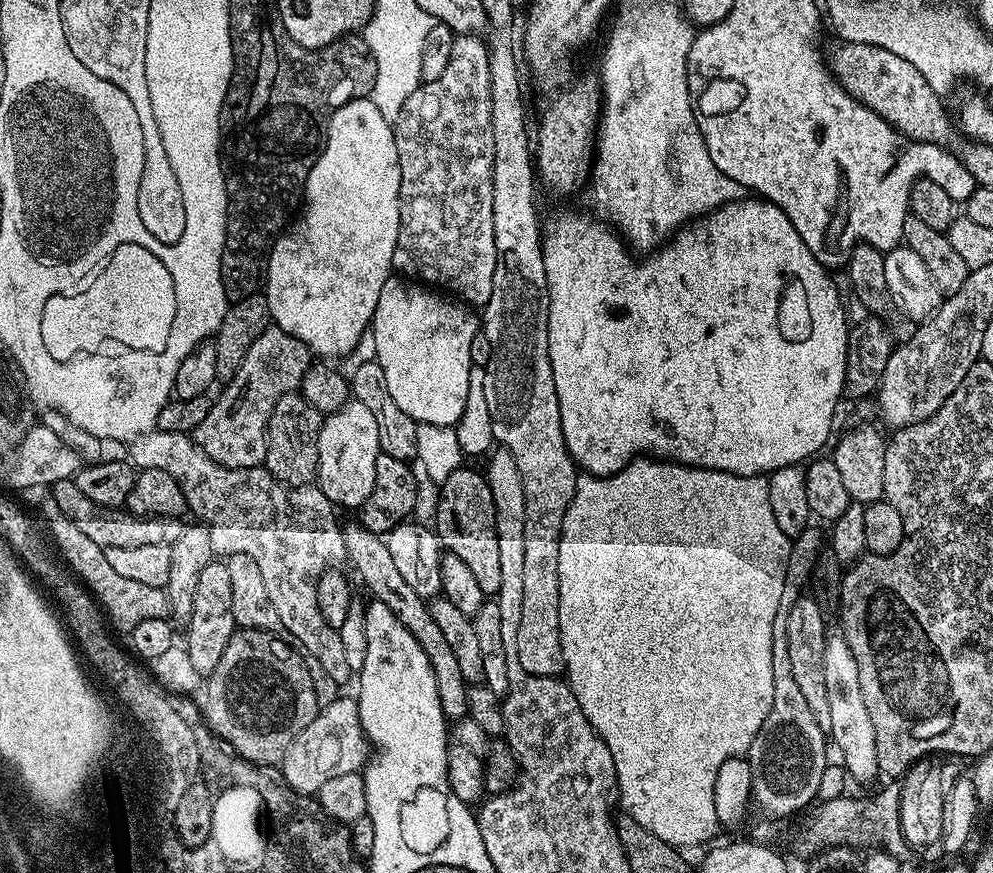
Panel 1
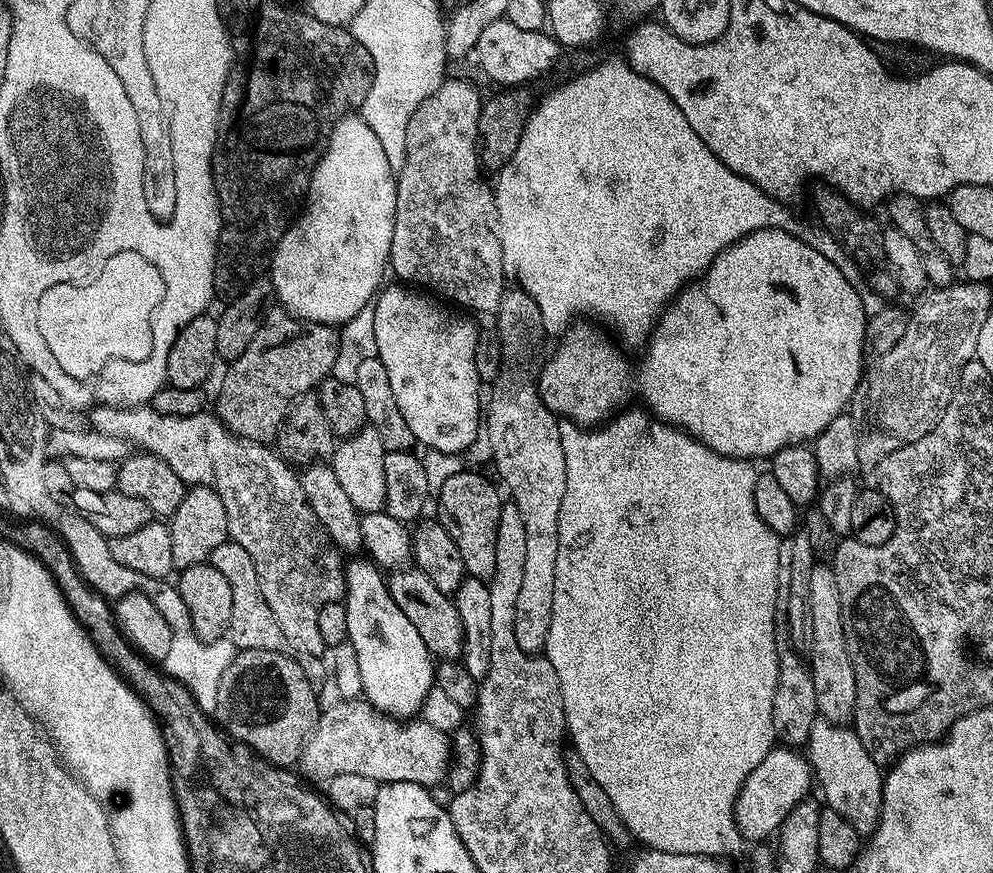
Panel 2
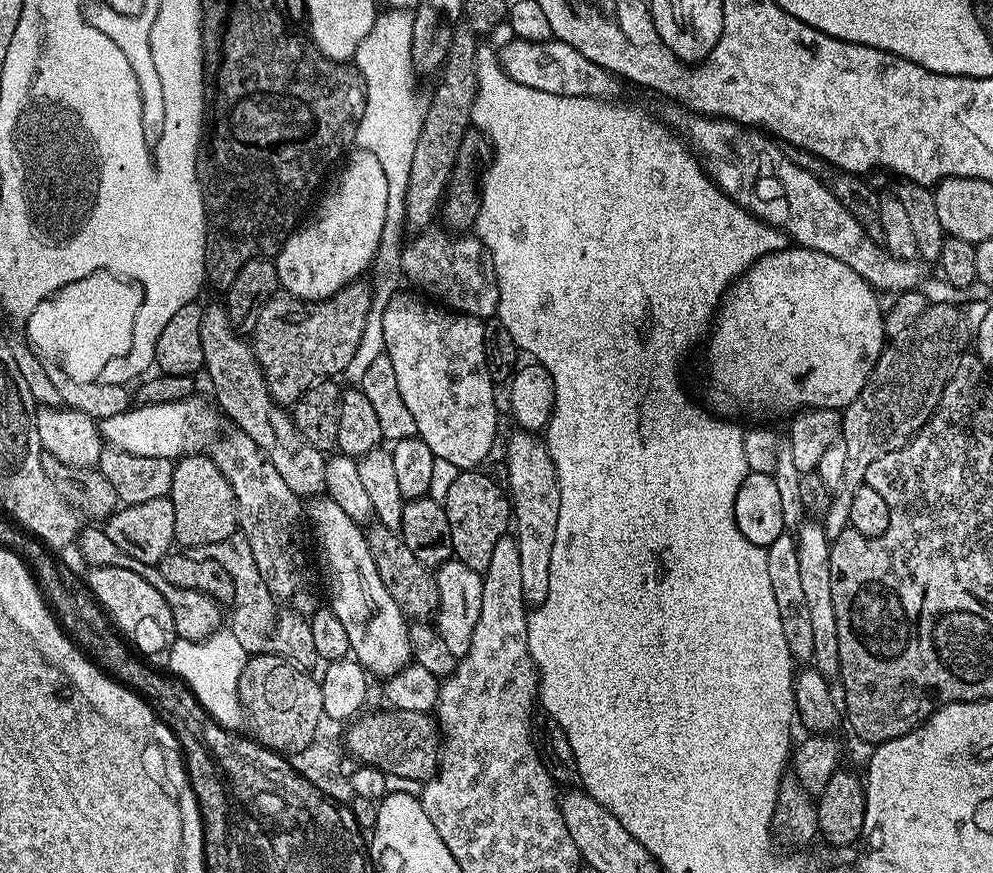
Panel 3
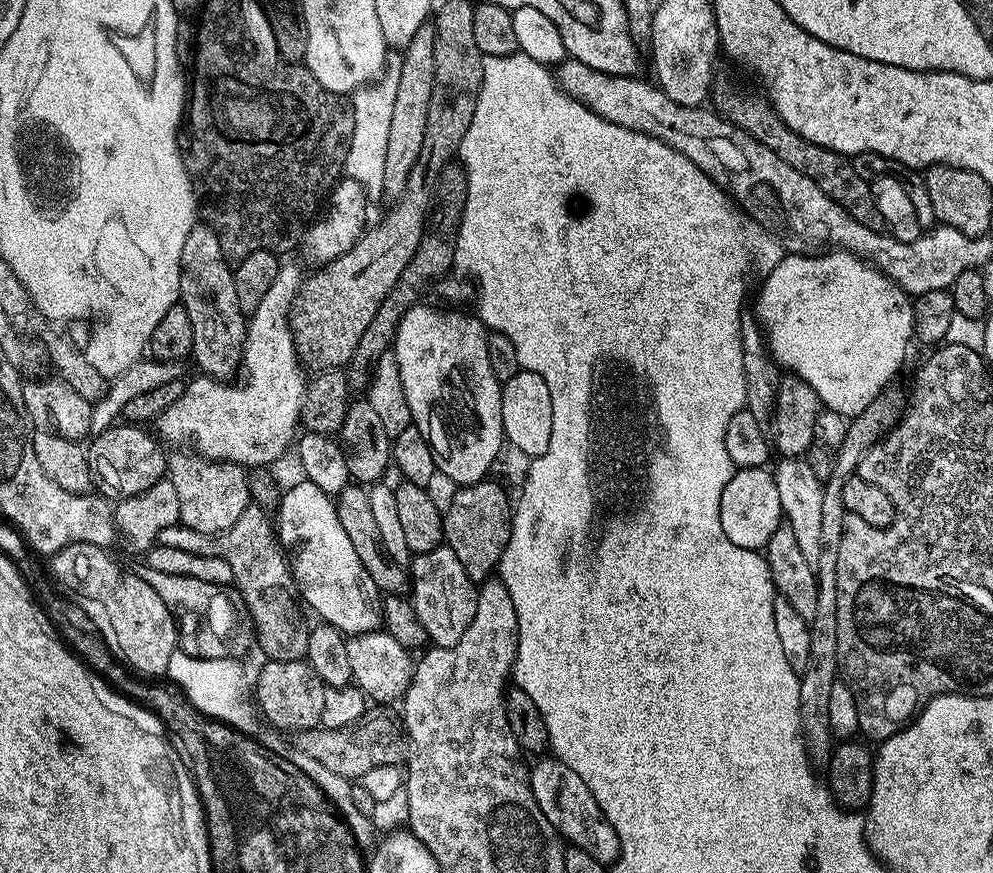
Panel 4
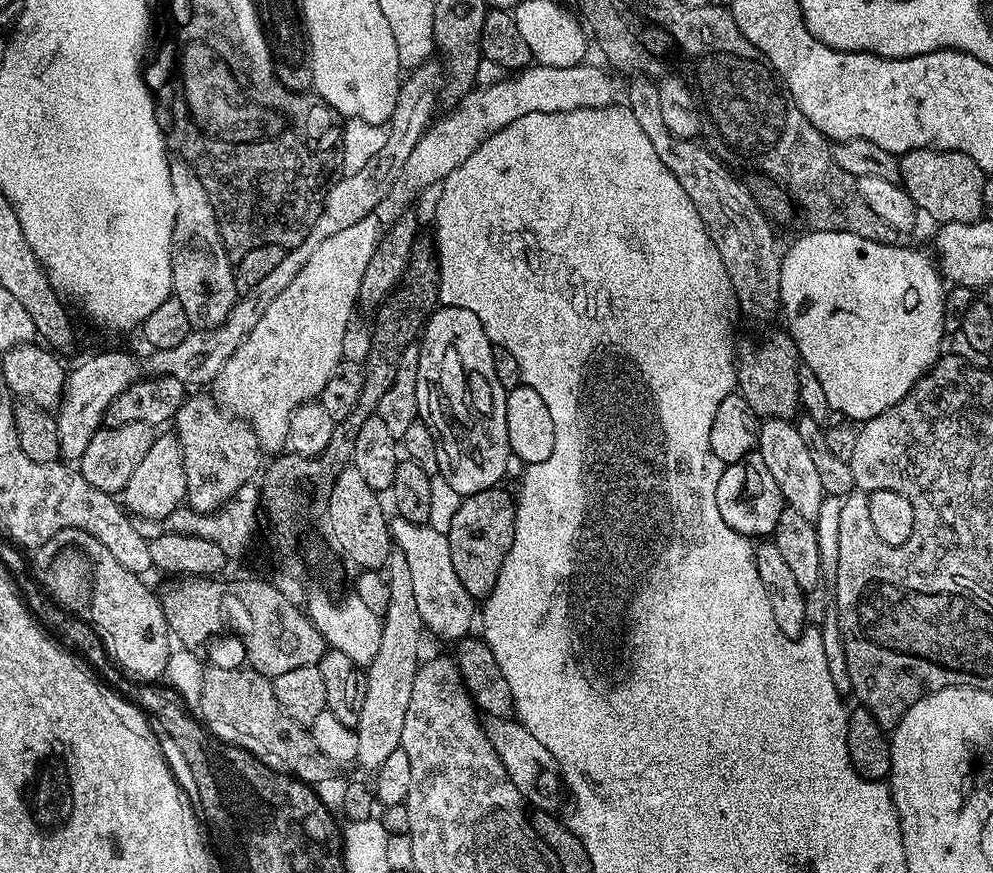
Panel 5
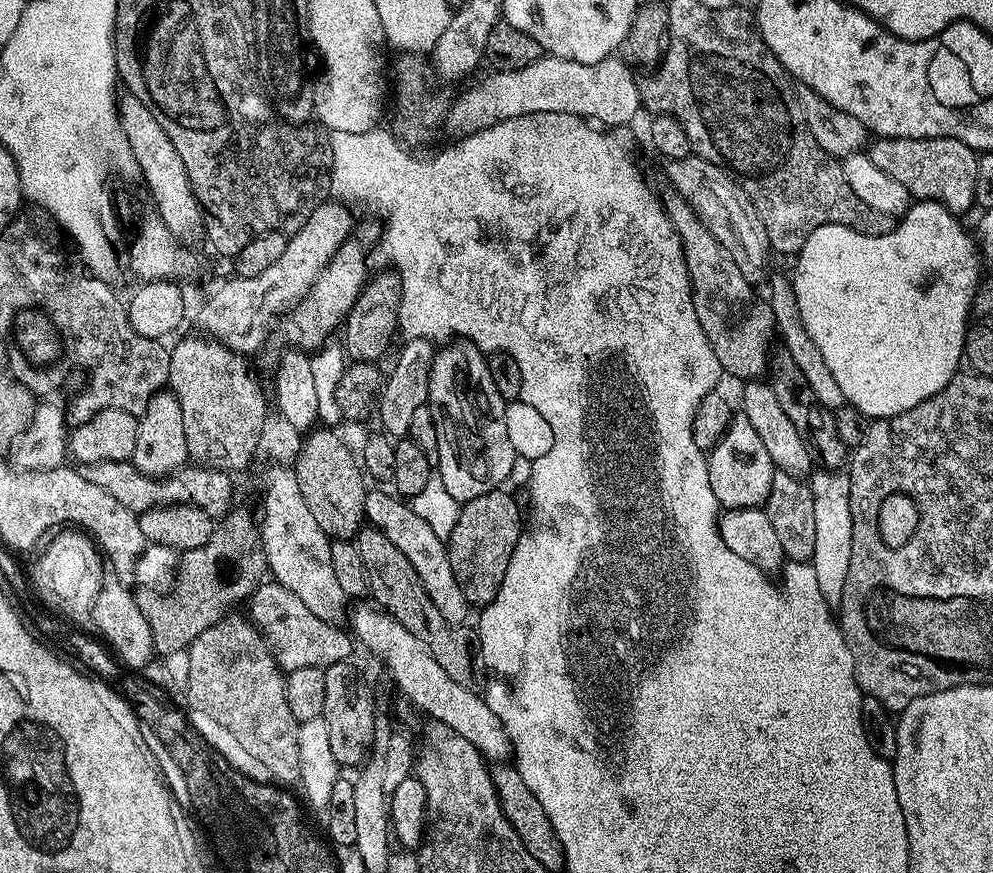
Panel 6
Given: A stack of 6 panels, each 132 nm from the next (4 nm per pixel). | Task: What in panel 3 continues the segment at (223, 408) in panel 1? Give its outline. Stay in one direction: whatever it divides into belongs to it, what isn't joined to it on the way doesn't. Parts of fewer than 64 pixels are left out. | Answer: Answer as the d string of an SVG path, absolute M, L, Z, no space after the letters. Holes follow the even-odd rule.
M357 282L347 284L329 300L305 302L296 296L277 294L261 307L250 343L268 393L277 404L295 405L310 386L343 373L350 358L354 358L354 350L358 350L362 330L366 330L364 318L370 314L372 293L367 283Z

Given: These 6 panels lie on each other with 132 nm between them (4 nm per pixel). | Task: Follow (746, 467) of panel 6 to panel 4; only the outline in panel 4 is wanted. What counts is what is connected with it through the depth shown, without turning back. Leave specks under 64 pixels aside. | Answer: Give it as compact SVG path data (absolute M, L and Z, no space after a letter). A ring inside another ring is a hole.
M767 467L736 468L730 482L726 482L722 490L720 521L726 538L730 538L734 546L753 550L760 550L767 546L774 530L778 530L782 522L775 475Z

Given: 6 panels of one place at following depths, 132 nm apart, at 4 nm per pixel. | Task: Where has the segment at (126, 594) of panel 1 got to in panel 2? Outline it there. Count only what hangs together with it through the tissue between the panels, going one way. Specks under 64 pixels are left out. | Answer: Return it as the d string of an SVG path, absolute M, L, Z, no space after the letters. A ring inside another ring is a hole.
M67 510L60 516L58 531L64 540L65 546L70 550L74 558L77 570L82 574L82 578L88 583L95 592L115 602L120 597L131 592L141 592L146 594L162 610L162 618L166 618L166 623L170 625L170 630L178 636L186 636L192 632L190 622L190 610L186 602L182 602L182 594L179 587L171 579L159 580L149 578L147 574L138 574L138 570L129 570L127 566L122 566L114 559L114 554L110 554L108 545L109 537L103 536L96 527L85 517L75 510Z

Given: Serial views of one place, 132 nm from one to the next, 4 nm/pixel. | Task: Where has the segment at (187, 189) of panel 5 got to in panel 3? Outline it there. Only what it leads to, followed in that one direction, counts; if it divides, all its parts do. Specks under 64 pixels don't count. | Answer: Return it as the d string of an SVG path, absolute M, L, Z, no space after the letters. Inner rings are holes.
M216 304L207 305L202 314L202 354L204 355L203 371L208 372L208 380L212 383L212 388L216 391L215 403L219 411L225 416L228 415L233 420L235 427L239 431L245 432L263 450L264 456L278 470L282 482L294 490L294 494L301 498L315 498L325 491L326 464L325 453L319 452L296 428L291 415L281 405L276 403L276 399L268 393L268 387L264 381L264 375L260 369L260 364L256 361L256 355L252 352L252 345L247 339L244 340L239 331L232 327L228 317L227 307Z

